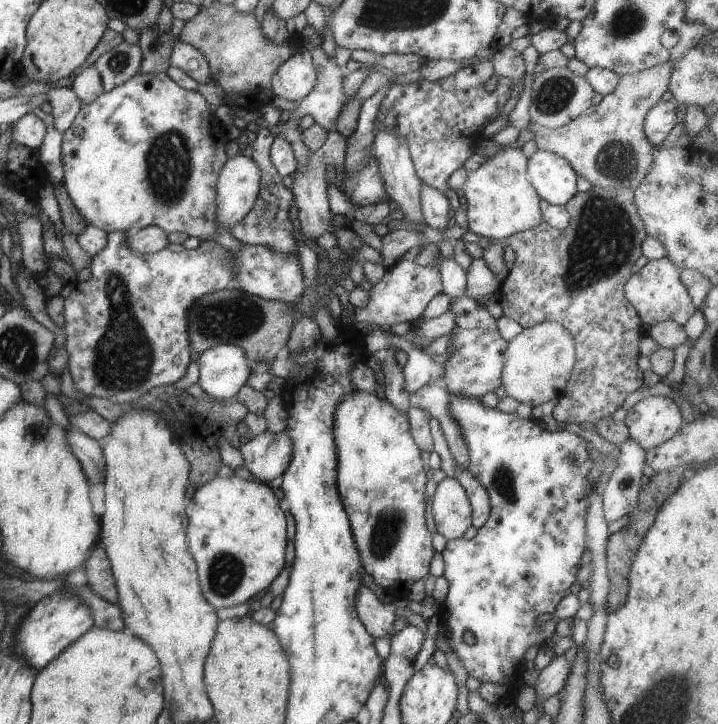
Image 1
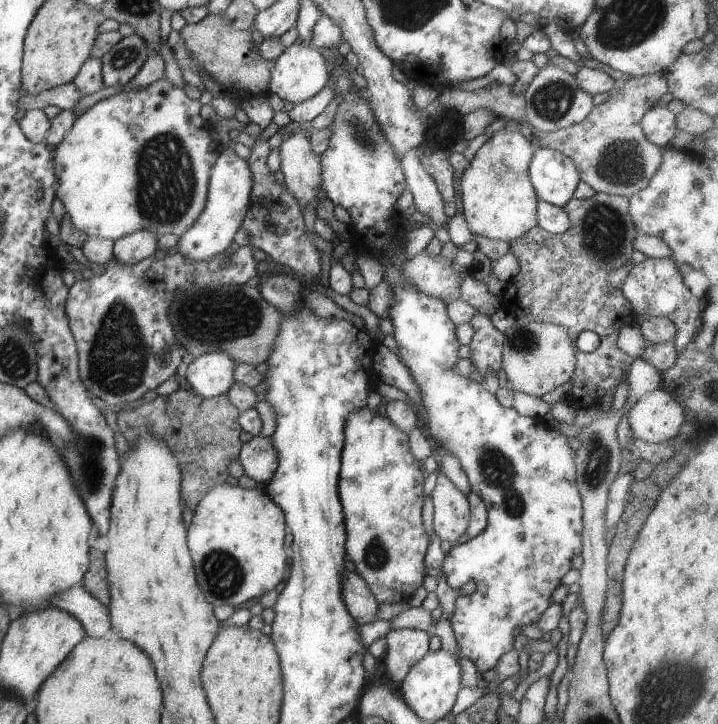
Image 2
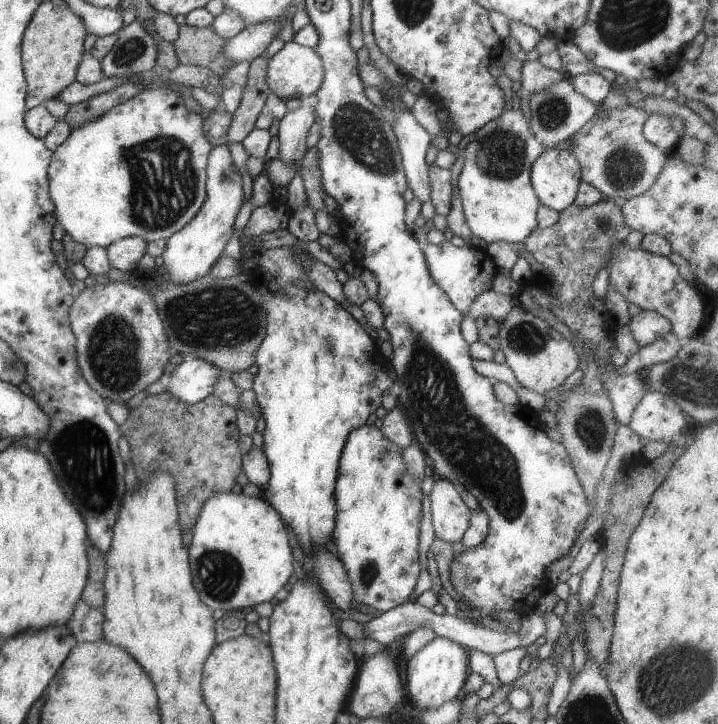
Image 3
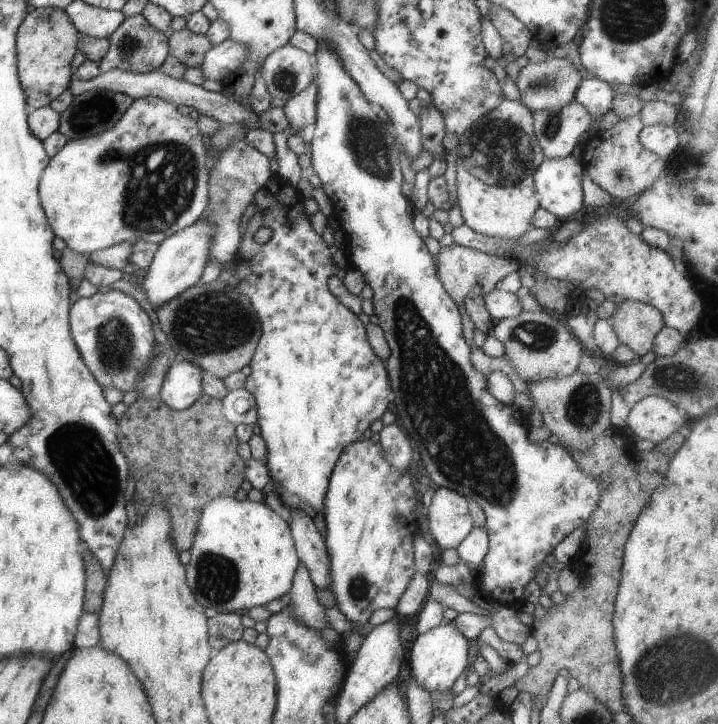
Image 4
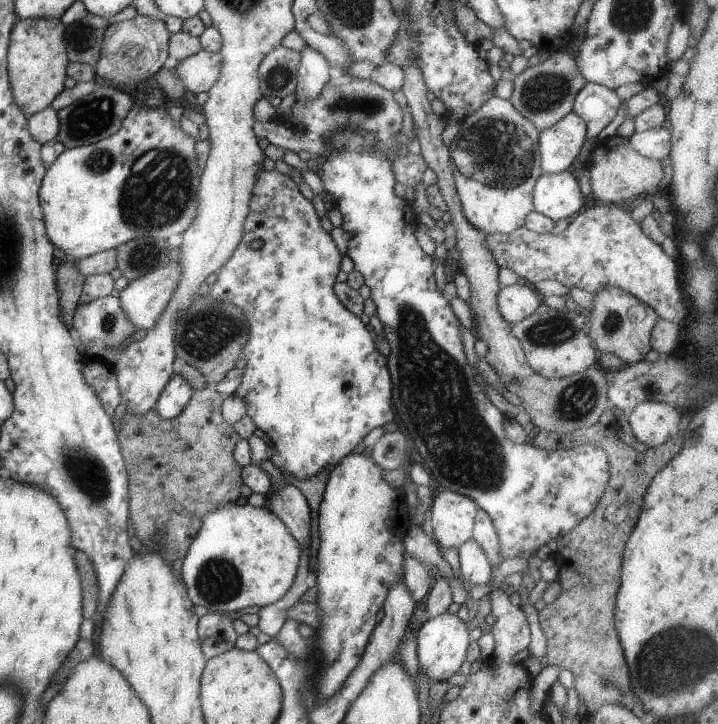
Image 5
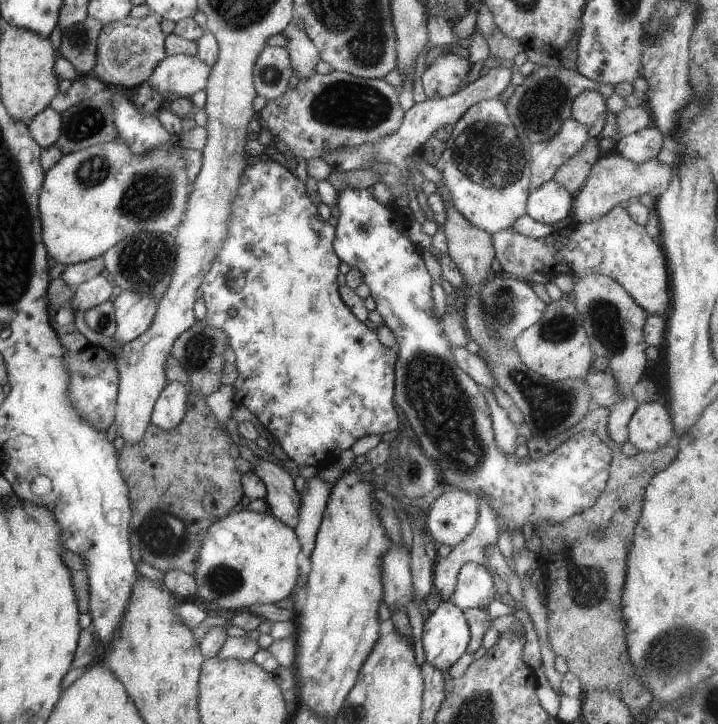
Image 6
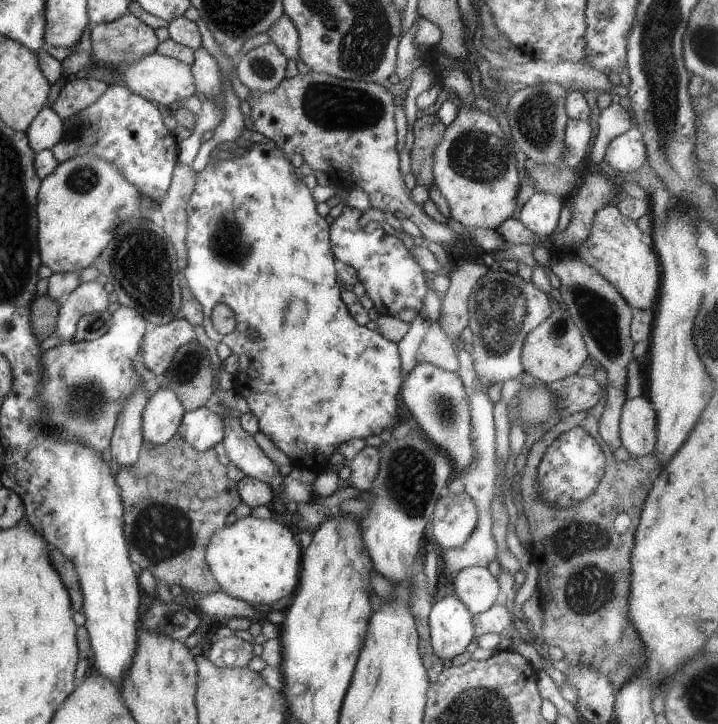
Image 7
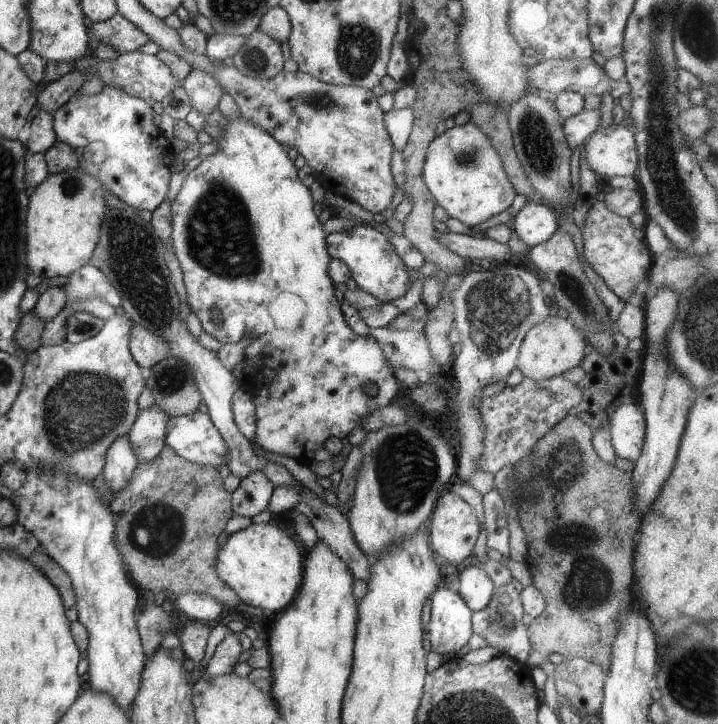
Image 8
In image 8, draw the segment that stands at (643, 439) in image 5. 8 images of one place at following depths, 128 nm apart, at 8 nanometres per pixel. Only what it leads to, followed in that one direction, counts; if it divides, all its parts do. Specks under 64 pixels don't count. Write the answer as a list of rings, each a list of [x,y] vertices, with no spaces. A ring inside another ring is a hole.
[[[621,404],[608,419],[611,446],[615,456],[634,463],[641,454],[645,420],[640,406]]]

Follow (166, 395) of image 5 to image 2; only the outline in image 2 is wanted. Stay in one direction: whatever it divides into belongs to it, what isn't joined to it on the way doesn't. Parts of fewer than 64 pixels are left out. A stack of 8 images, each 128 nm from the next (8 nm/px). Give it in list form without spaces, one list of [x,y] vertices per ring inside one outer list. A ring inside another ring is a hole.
[[[211,352],[196,357],[191,364],[181,368],[183,380],[189,383],[191,391],[199,397],[211,399],[224,393],[234,384],[233,370],[236,365],[223,352]]]

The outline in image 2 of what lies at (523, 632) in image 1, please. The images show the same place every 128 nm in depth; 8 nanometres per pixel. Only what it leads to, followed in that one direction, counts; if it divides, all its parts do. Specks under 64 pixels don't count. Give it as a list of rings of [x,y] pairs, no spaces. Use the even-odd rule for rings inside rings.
[[[330,63],[330,72],[331,80],[333,80],[333,82],[331,82],[331,90],[333,91],[333,97],[339,100],[339,104],[337,104],[337,108],[335,108],[335,115],[333,116],[333,120],[331,120],[331,124],[327,127],[330,135],[328,136],[326,150],[320,155],[319,158],[321,168],[320,178],[322,181],[321,188],[327,196],[327,199],[331,200],[331,203],[341,206],[345,211],[347,211],[347,213],[349,213],[349,217],[351,217],[351,222],[348,225],[350,236],[348,238],[348,247],[352,250],[352,252],[355,255],[369,255],[374,260],[381,263],[383,276],[382,282],[388,287],[388,294],[390,291],[390,298],[392,299],[392,303],[388,306],[388,318],[393,325],[392,333],[394,342],[396,343],[396,352],[398,353],[397,357],[401,364],[407,367],[409,375],[411,375],[413,382],[417,385],[417,390],[419,390],[419,404],[410,402],[411,408],[419,420],[419,425],[422,427],[424,434],[432,443],[433,447],[440,447],[447,455],[450,455],[453,459],[456,459],[459,462],[460,468],[463,470],[463,473],[467,478],[470,492],[473,492],[481,500],[481,503],[487,511],[487,527],[480,534],[477,534],[464,544],[451,544],[449,552],[444,554],[445,558],[442,564],[442,570],[447,586],[451,589],[458,589],[461,585],[468,581],[473,581],[475,584],[476,588],[472,594],[469,594],[469,596],[457,596],[457,599],[455,600],[455,610],[453,615],[449,617],[448,621],[460,648],[460,655],[471,660],[476,667],[478,676],[480,676],[486,670],[493,669],[501,655],[513,648],[513,635],[520,633],[519,628],[523,625],[534,623],[534,621],[537,620],[537,618],[543,613],[543,610],[545,610],[547,606],[550,606],[548,599],[551,592],[553,592],[554,589],[561,584],[560,579],[568,570],[570,570],[570,560],[573,558],[573,555],[580,555],[583,531],[582,503],[579,492],[576,488],[576,475],[573,463],[574,452],[570,450],[569,444],[567,443],[567,437],[563,434],[546,427],[536,417],[519,416],[517,412],[515,412],[515,409],[503,408],[503,406],[497,402],[495,395],[487,391],[482,381],[475,382],[475,380],[459,375],[455,371],[455,364],[457,363],[457,360],[460,360],[459,356],[457,356],[457,351],[459,350],[460,345],[459,342],[457,342],[457,338],[455,338],[456,325],[447,317],[448,313],[446,305],[441,299],[428,296],[427,294],[416,290],[414,285],[408,279],[403,277],[403,266],[410,259],[407,257],[405,250],[401,248],[401,244],[399,244],[399,232],[397,232],[397,230],[399,230],[399,226],[397,226],[396,222],[393,221],[393,215],[396,214],[395,210],[393,210],[393,205],[396,203],[403,190],[406,189],[406,183],[393,146],[391,146],[390,142],[387,141],[387,138],[383,135],[382,129],[379,127],[377,120],[374,118],[373,112],[371,111],[367,100],[359,97],[357,88],[355,88],[355,86],[353,86],[353,82],[349,80],[349,74],[341,68],[341,64]]]

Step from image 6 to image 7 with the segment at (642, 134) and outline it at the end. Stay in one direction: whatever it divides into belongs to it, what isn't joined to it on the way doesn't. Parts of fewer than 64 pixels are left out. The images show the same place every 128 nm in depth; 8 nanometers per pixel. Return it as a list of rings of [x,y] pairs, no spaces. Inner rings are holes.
[[[631,127],[627,132],[615,136],[608,142],[603,155],[603,164],[607,164],[614,172],[629,174],[644,164],[647,154],[643,146],[641,130]]]

